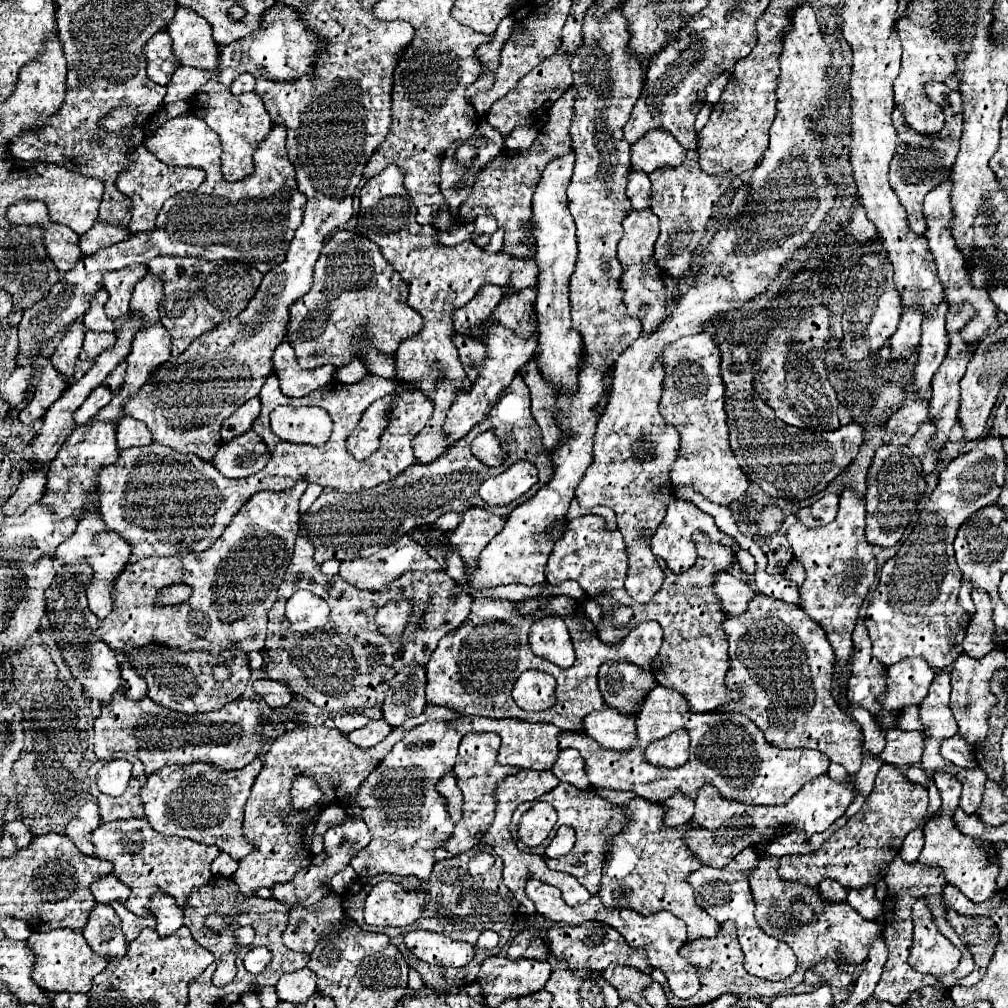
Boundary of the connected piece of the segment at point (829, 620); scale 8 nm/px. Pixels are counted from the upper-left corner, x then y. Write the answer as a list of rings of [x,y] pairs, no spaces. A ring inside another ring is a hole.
[[[844,490],[834,522],[822,528],[804,528],[802,524],[794,524],[788,530],[788,542],[794,550],[794,556],[802,562],[808,576],[800,586],[802,610],[826,630],[828,642],[834,646],[838,658],[838,674],[842,674],[842,670],[848,666],[846,662],[852,654],[852,630],[858,618],[858,610],[876,580],[878,564],[876,556],[872,554],[872,544],[864,536],[864,526],[864,500],[854,490]]]

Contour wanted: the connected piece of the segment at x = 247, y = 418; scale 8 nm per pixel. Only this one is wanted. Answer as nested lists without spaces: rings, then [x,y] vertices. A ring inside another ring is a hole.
[[[252,398],[248,400],[246,404],[242,404],[222,426],[222,440],[228,442],[244,432],[248,432],[254,424],[254,420],[258,418],[260,414],[260,400],[258,398]]]

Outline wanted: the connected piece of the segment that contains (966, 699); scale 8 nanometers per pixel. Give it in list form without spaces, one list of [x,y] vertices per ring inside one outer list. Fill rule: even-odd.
[[[994,650],[990,654],[986,654],[980,660],[974,660],[966,654],[962,654],[954,666],[952,666],[952,696],[950,696],[950,708],[952,714],[958,722],[960,728],[960,736],[966,738],[970,744],[976,744],[978,740],[986,738],[986,730],[988,730],[988,710],[992,710],[992,706],[996,706],[996,698],[990,694],[990,676],[992,672],[1006,668],[1006,654],[1002,650]]]

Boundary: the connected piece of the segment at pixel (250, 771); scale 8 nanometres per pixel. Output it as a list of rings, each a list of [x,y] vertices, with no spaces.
[[[256,758],[252,764],[224,772],[208,762],[194,762],[184,766],[164,766],[148,776],[146,786],[140,790],[148,824],[166,836],[182,836],[202,844],[214,844],[220,852],[240,860],[252,852],[252,846],[242,836],[244,804],[250,788],[262,770],[262,762]]]

